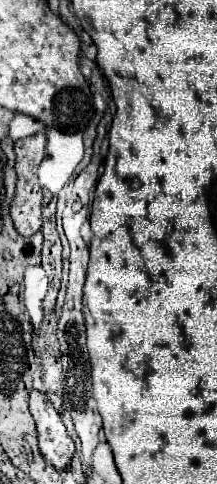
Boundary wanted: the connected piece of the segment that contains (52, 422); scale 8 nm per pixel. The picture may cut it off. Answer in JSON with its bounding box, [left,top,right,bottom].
[29,390,75,468]

